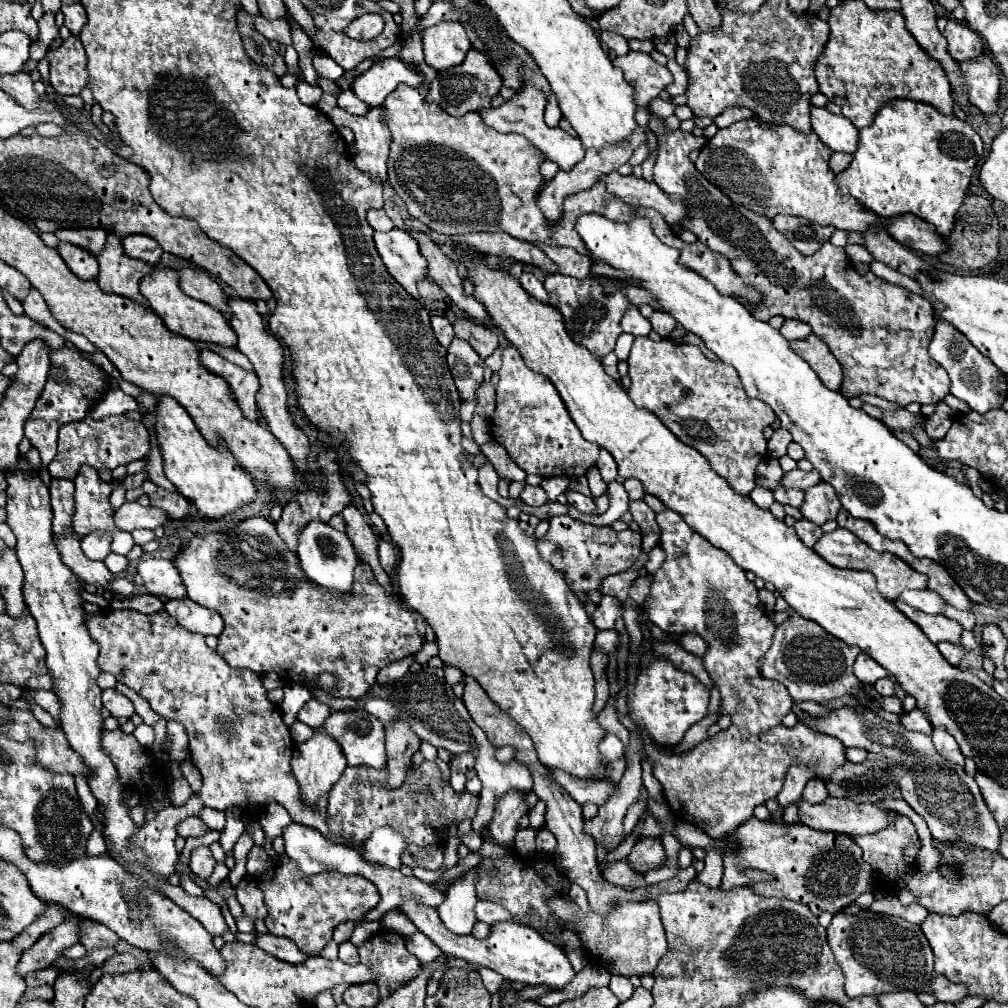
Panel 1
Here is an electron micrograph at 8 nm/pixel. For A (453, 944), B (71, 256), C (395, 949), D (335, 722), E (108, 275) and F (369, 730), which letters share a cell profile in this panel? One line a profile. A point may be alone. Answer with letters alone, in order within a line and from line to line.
A
B
C
D F
E

